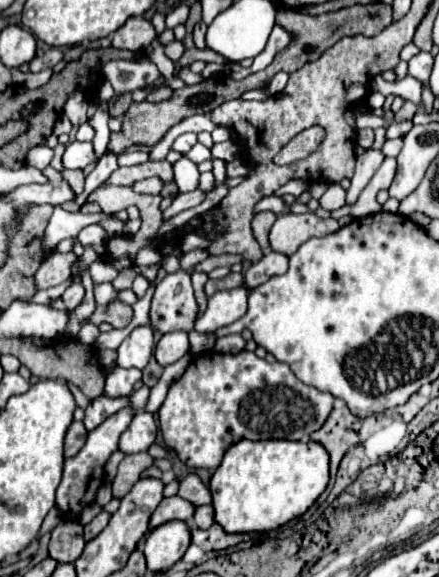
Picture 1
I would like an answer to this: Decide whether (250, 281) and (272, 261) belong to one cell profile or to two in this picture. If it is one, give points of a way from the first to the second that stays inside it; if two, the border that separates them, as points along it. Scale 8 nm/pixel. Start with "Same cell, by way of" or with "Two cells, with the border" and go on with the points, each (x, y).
Same cell, by way of (257, 268)

